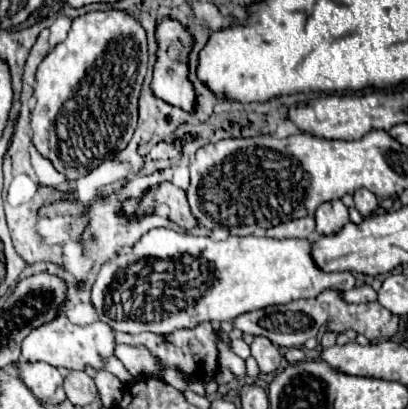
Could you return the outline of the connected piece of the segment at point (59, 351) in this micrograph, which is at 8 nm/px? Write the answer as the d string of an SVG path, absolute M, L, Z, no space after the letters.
M58 316L54 322L32 330L22 342L22 356L26 362L44 360L50 366L66 370L84 370L84 366L102 368L102 360L114 354L114 330L104 322L94 322L90 326L76 326L66 316Z

